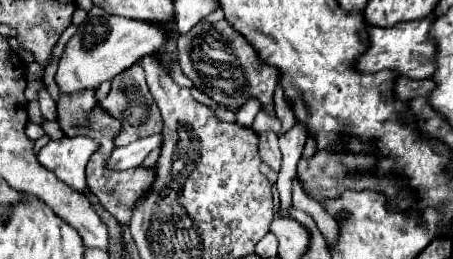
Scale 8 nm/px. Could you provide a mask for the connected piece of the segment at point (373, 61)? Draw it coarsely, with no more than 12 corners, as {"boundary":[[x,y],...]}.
{"boundary":[[435,17],[393,29],[369,27],[357,69],[435,73]]}

